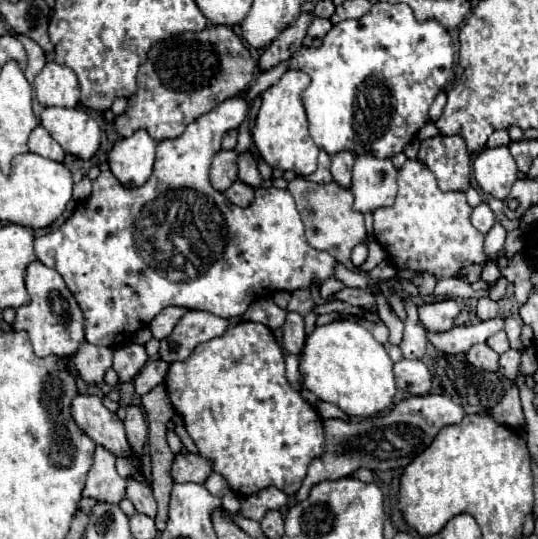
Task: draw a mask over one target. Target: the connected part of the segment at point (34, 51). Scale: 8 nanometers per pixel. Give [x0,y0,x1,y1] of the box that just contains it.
[17,35,47,83]

